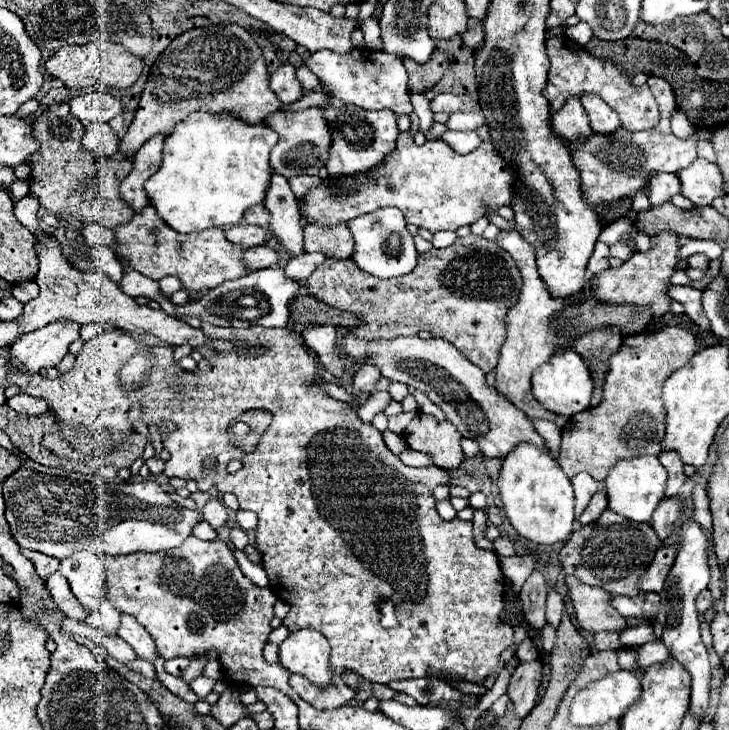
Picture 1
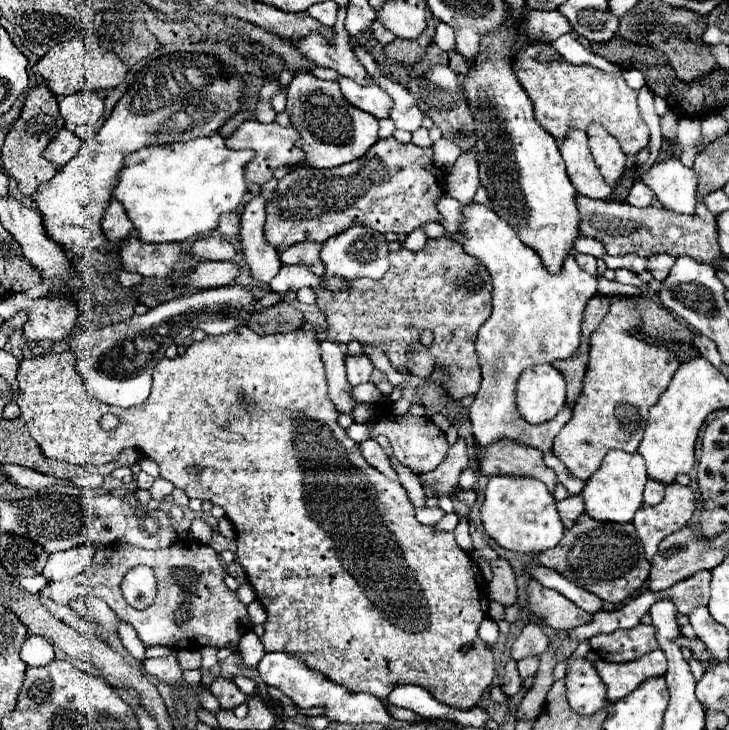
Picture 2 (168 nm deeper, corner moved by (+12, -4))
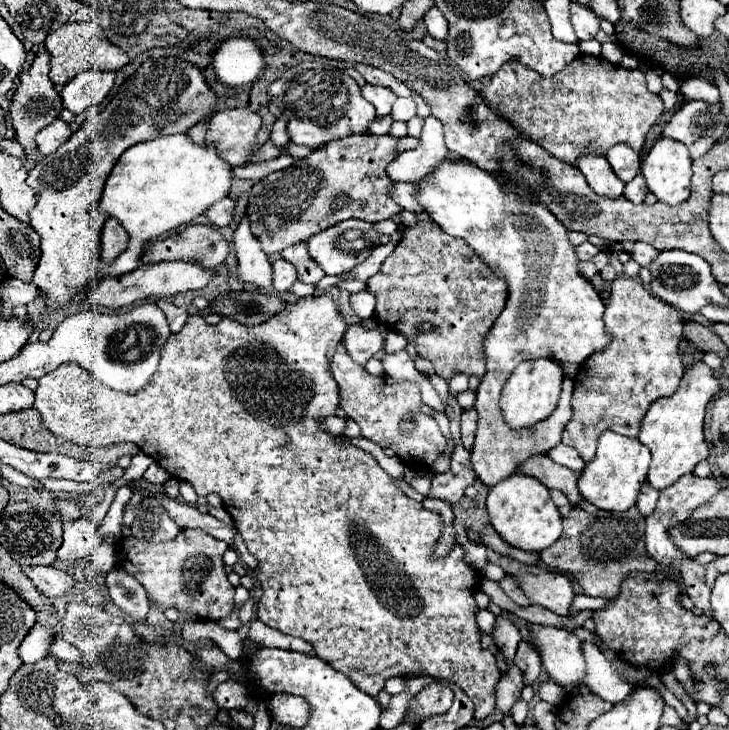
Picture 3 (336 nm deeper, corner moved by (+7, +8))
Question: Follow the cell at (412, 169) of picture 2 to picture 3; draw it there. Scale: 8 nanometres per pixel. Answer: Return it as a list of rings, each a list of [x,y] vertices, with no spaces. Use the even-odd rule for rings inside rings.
[[[357,134],[341,138],[257,182],[249,196],[247,216],[251,232],[261,242],[261,248],[273,256],[349,218],[379,222],[397,216],[401,208],[389,196],[389,186],[393,182],[385,174],[387,164],[395,160],[395,144],[397,138],[387,134]]]

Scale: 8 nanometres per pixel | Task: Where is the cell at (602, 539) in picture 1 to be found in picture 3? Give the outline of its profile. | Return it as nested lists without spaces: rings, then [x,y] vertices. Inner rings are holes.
[[[635,506],[627,512],[601,510],[597,514],[587,514],[583,508],[573,508],[569,516],[563,518],[561,538],[539,556],[545,566],[577,580],[583,594],[609,600],[617,596],[619,586],[629,572],[655,572],[657,568],[657,562],[645,550],[645,518],[641,518]]]

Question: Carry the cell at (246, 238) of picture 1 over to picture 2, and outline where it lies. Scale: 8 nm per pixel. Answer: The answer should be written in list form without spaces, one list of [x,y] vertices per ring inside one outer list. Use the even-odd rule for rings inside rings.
[[[220,236],[198,238],[192,246],[194,260],[232,260],[234,254],[236,254],[234,244]]]

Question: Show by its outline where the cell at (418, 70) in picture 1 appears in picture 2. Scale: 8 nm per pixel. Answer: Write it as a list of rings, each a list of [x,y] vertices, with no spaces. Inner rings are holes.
[[[428,16],[428,28],[424,30],[424,34],[416,40],[404,40],[404,38],[396,38],[392,44],[388,44],[384,48],[386,56],[390,60],[396,60],[398,64],[406,64],[406,66],[414,66],[418,62],[424,60],[426,56],[426,48],[430,46],[432,42],[432,36],[434,36],[434,28],[436,28],[436,22],[432,16]]]

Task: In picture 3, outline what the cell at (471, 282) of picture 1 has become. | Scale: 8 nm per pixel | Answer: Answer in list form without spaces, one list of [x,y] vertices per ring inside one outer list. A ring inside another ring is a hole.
[[[419,220],[415,226],[407,226],[403,232],[403,238],[395,246],[393,254],[387,256],[383,262],[381,270],[369,278],[369,288],[371,294],[377,298],[377,308],[375,308],[375,320],[385,324],[389,330],[401,332],[407,340],[415,336],[417,324],[423,320],[429,320],[437,326],[437,332],[429,334],[419,334],[415,340],[417,352],[423,358],[429,358],[435,366],[437,376],[449,380],[455,372],[465,372],[467,376],[477,376],[483,378],[485,374],[485,350],[483,350],[483,338],[493,326],[493,320],[501,314],[501,308],[505,308],[507,300],[507,284],[489,268],[477,252],[465,240],[457,240],[443,232],[433,220]]]

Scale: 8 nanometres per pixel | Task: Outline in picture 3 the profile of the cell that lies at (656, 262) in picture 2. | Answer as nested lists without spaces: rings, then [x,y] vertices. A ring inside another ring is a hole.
[[[633,242],[631,250],[629,250],[629,256],[641,266],[649,266],[657,254],[659,254],[659,250],[655,250],[651,244],[645,244],[645,242]]]

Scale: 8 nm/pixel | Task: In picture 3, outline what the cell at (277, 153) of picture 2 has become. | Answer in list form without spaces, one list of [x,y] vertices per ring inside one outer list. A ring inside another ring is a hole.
[[[247,108],[221,110],[209,116],[205,142],[217,144],[217,152],[227,164],[247,164],[247,156],[259,148],[255,140],[261,126],[259,114]]]

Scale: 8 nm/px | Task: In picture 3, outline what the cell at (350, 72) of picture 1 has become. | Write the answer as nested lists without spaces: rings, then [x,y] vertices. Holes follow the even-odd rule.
[[[365,84],[361,88],[363,92],[363,98],[367,98],[375,110],[377,110],[377,120],[385,118],[389,112],[391,112],[391,106],[395,102],[395,94],[387,88],[381,88],[381,86],[371,86],[371,84]]]

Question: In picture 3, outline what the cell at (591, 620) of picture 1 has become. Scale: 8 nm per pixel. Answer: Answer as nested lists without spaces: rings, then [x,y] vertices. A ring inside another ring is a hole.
[[[490,548],[486,552],[488,561],[501,566],[509,576],[513,576],[533,604],[539,604],[559,616],[569,614],[575,592],[565,574],[545,570],[543,566],[529,566],[509,560]]]

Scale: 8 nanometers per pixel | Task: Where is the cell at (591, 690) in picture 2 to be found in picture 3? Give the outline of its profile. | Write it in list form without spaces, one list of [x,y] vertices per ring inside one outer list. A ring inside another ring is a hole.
[[[531,624],[529,632],[551,680],[565,690],[581,686],[579,680],[585,674],[581,640],[573,632],[541,624]]]

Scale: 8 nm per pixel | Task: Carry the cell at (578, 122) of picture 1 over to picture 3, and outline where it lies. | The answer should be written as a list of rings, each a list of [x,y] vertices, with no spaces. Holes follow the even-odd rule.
[[[585,152],[577,164],[577,168],[587,178],[587,184],[593,188],[593,192],[609,198],[619,198],[623,194],[625,184],[615,176],[609,162],[603,156],[597,156],[593,152]]]

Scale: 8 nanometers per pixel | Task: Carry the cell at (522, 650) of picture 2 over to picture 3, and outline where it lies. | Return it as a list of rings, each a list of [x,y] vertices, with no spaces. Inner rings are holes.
[[[523,640],[517,648],[517,654],[515,654],[515,664],[519,666],[519,670],[523,672],[523,684],[525,686],[531,686],[537,678],[539,678],[539,672],[541,672],[541,658],[539,654],[535,652],[533,644]]]

